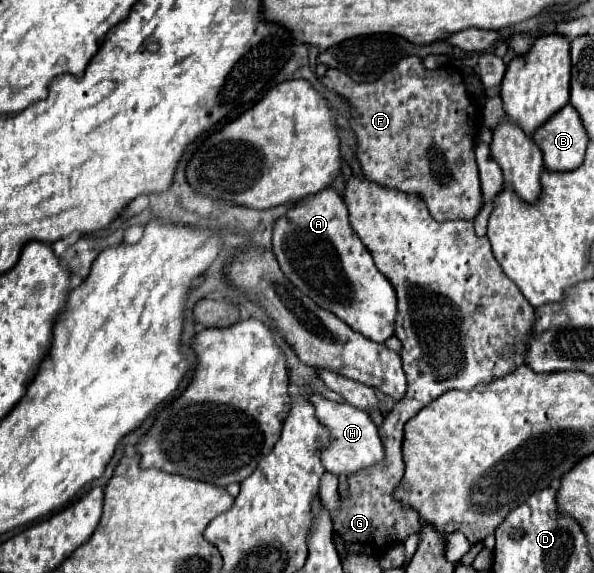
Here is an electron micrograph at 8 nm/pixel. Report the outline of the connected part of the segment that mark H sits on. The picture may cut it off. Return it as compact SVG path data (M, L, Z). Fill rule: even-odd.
M311 395L311 401L315 405L317 419L331 431L331 443L321 453L323 467L329 473L333 473L335 477L353 477L353 473L359 473L361 469L369 469L377 463L385 463L385 449L381 445L377 425L371 421L371 417L365 411L351 407L349 403L335 403L323 399L319 395Z

